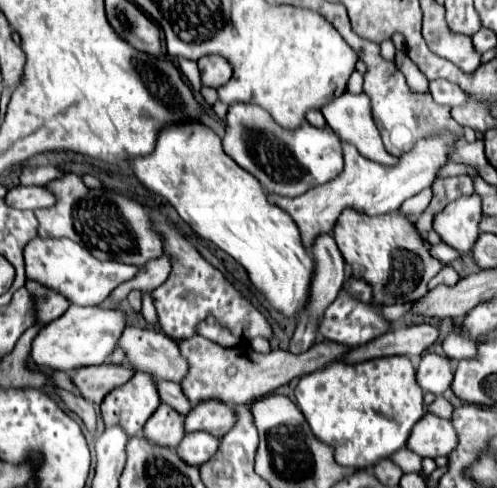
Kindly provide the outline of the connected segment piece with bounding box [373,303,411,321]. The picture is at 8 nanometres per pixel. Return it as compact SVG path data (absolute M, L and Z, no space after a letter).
M373 303L375 307L379 307L379 309L383 309L383 313L387 315L387 319L391 319L391 321L399 321L401 317L405 317L408 314L408 311L411 309L411 304L394 304L389 305L389 307L383 307L383 305L377 305L377 303Z

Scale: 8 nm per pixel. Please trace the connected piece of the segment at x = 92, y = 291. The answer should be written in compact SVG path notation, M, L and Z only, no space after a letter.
M31 239L25 247L25 271L27 277L67 295L73 305L99 305L105 301L113 289L135 277L139 271L137 265L125 265L117 261L99 261L83 251L77 243L69 239Z

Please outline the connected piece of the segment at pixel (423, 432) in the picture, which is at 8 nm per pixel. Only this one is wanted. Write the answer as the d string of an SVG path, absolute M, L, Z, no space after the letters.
M425 413L423 419L413 427L407 449L415 451L421 457L439 457L449 455L457 447L457 433L449 419L441 419L433 413Z

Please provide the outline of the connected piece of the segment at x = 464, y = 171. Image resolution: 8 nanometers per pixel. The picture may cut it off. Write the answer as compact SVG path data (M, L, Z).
M447 163L439 173L439 177L457 177L457 175L467 175L467 177L475 179L475 177L479 177L479 171L465 163Z

